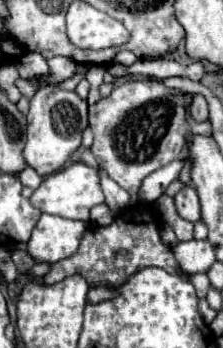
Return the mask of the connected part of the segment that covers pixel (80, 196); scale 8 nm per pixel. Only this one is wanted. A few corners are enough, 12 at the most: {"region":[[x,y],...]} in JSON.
{"region":[[79,161],[47,175],[29,201],[89,221],[103,203],[97,171]]}

